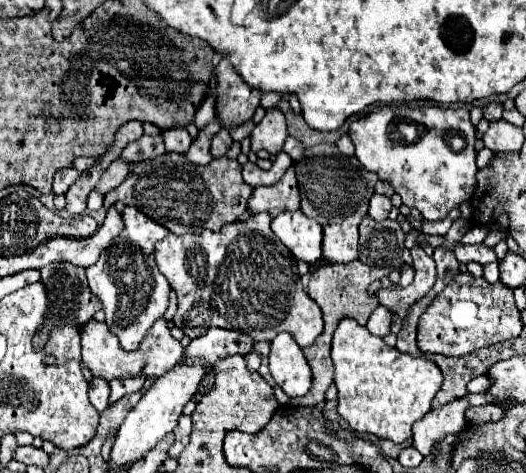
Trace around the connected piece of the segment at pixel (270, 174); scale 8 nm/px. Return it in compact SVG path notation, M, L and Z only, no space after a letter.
M280 151L278 155L276 155L276 161L272 163L272 167L268 169L268 171L264 171L264 169L260 169L256 163L246 163L244 165L244 171L242 171L242 175L244 175L244 181L248 183L248 185L252 185L252 187L260 187L260 185L274 185L274 183L278 183L280 181L280 177L286 173L286 169L292 165L292 159L284 153L284 151Z

